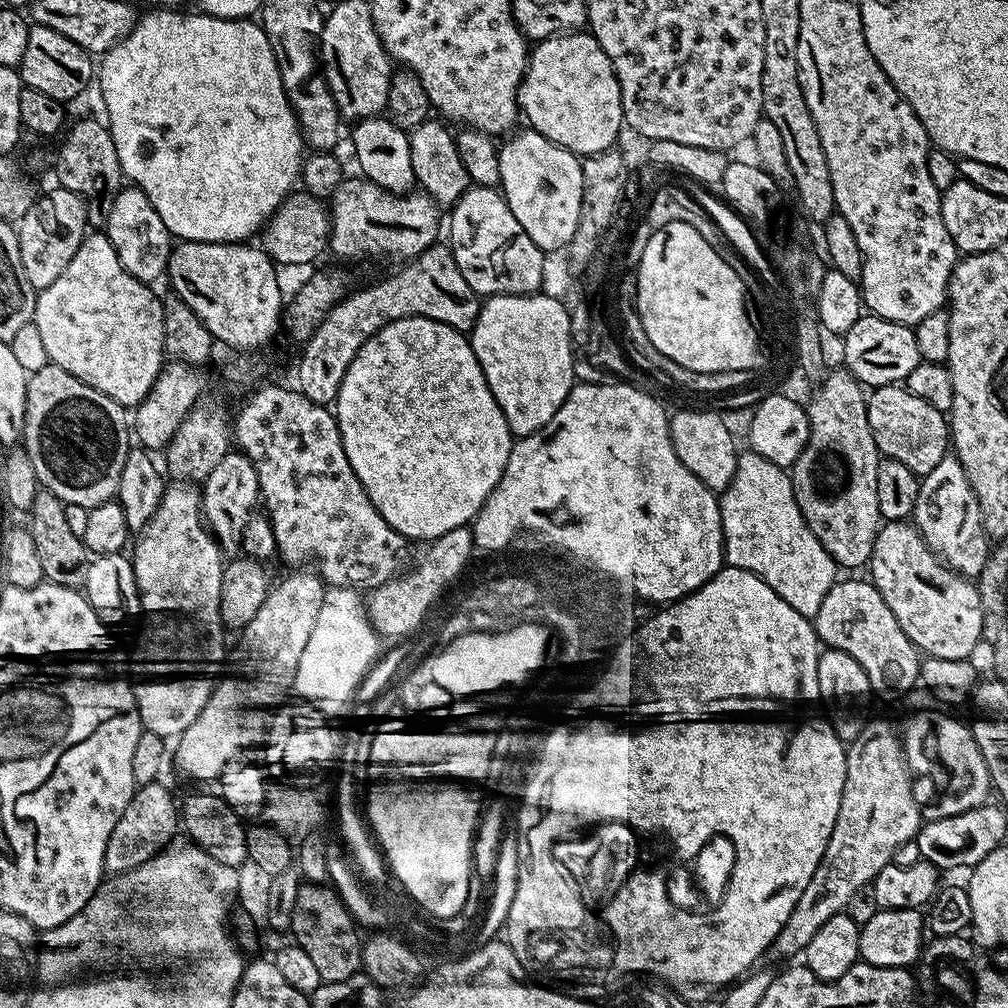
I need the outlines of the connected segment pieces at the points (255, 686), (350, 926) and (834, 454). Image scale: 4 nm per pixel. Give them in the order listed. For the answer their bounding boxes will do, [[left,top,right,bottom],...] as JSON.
[[174,570,326,782],[290,883,364,983],[790,370,882,569]]

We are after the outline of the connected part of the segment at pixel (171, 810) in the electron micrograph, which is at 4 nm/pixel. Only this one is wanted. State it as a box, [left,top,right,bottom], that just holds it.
[104,782,178,874]

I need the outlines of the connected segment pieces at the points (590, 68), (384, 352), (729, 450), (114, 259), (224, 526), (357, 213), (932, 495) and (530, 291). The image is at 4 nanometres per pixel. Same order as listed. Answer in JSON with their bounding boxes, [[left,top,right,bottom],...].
[[519,30,625,158],[334,316,514,542],[668,408,738,494],[34,230,166,409],[200,450,259,554],[328,176,442,262],[911,454,990,577],[446,186,546,298]]

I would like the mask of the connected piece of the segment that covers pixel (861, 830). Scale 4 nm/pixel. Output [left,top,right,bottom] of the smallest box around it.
[771,719,922,957]

